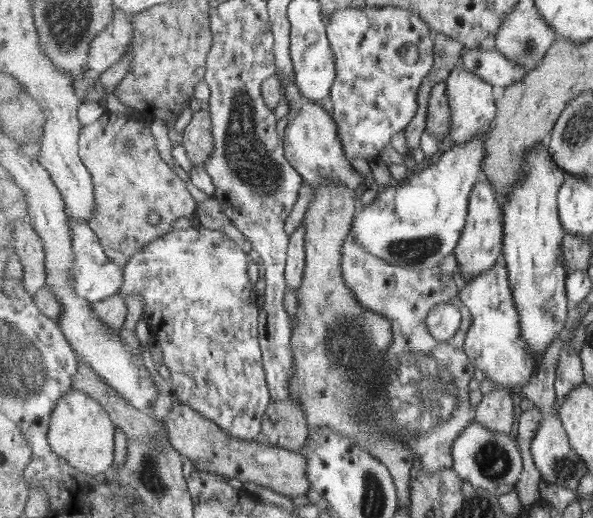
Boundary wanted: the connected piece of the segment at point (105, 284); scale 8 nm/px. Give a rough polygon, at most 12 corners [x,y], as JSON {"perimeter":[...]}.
{"perimeter":[[70,218],[76,292],[92,304],[120,294],[123,266],[90,224]]}

